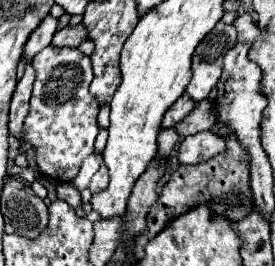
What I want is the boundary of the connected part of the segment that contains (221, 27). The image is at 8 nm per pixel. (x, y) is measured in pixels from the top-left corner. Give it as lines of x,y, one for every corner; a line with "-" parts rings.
219,22
205,40
195,48
193,54
193,78
187,86
187,94
191,96
193,102
201,102
209,96
209,92
215,88
219,76
221,76
221,66
223,66
223,56
227,50
235,44
237,32
233,26
227,26

